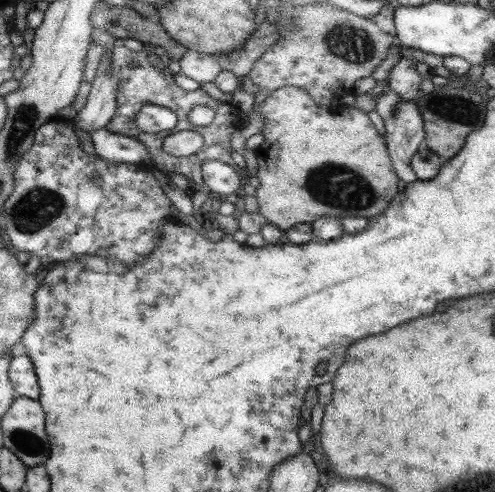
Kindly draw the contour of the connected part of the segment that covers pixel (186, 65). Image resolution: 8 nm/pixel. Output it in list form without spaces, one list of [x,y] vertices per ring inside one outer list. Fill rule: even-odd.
[[[185,50],[178,60],[181,73],[197,83],[213,82],[221,69],[215,58],[193,50]]]

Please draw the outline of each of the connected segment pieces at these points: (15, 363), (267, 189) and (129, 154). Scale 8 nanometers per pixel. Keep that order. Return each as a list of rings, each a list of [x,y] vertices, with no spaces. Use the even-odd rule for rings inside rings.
[[[27,355],[11,356],[9,379],[17,396],[37,399],[41,392],[38,377],[34,373],[34,365]]]
[[[287,86],[273,91],[263,99],[259,112],[265,124],[260,132],[264,140],[255,150],[257,156],[255,198],[258,203],[258,213],[271,226],[285,231],[296,224],[311,224],[321,216],[333,216],[339,219],[345,216],[371,218],[375,214],[381,214],[385,206],[399,192],[400,180],[391,166],[384,138],[372,125],[366,112],[351,105],[317,106],[306,92]]]
[[[105,127],[90,132],[95,155],[107,162],[151,165],[145,146],[125,135],[110,133]]]

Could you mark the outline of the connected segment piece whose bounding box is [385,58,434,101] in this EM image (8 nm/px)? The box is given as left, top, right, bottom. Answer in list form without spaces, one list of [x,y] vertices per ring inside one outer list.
[[[401,58],[392,66],[388,79],[390,91],[398,94],[403,100],[416,100],[422,93],[429,94],[433,91],[434,85],[430,79],[424,79],[416,72],[412,58]]]

